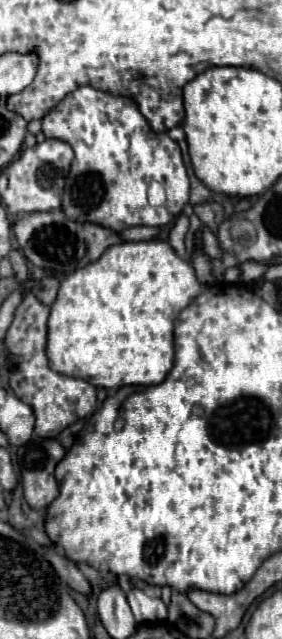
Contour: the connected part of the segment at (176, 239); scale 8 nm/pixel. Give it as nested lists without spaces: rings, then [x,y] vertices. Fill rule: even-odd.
[[[181,216],[179,220],[175,220],[175,224],[171,226],[171,230],[169,230],[169,242],[171,242],[171,246],[179,252],[179,254],[183,254],[185,252],[185,246],[183,246],[183,238],[185,238],[185,234],[187,234],[187,230],[189,230],[189,220],[185,220],[185,216]]]

